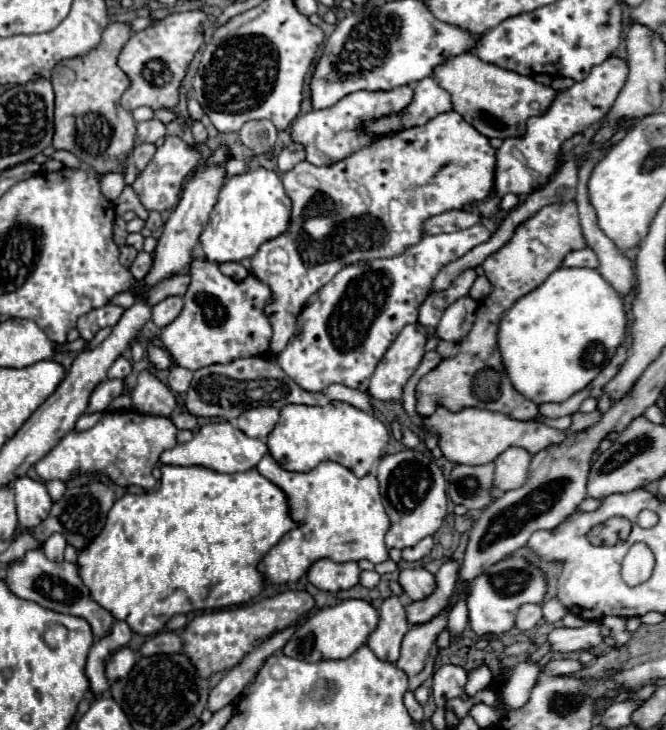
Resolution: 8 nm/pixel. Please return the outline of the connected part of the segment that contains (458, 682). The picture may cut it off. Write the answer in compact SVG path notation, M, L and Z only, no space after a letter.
M456 664L440 666L434 672L434 686L432 686L432 694L434 694L438 708L442 708L452 698L460 698L464 694L464 684L466 684L464 668Z

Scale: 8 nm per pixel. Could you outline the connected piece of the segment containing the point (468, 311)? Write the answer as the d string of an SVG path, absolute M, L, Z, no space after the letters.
M464 296L464 298L456 300L454 304L450 304L444 310L444 314L436 326L438 338L448 340L448 342L460 342L474 324L476 306L478 306L478 302L472 300L470 296Z

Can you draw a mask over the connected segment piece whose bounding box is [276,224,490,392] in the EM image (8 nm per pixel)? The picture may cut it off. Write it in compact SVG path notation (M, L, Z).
M474 224L472 228L452 234L424 236L396 258L378 258L344 266L320 290L318 300L302 310L298 320L300 332L276 358L278 366L308 392L322 392L330 384L344 384L366 392L390 344L404 326L418 322L418 310L428 298L440 268L458 260L488 238L490 232L482 224Z

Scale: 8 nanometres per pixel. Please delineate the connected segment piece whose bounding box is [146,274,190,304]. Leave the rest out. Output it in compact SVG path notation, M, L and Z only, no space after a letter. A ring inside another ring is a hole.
M178 274L178 276L162 280L158 286L154 286L148 292L146 302L148 304L158 304L160 300L164 300L168 296L184 296L184 292L188 290L188 280L190 280L188 274Z

